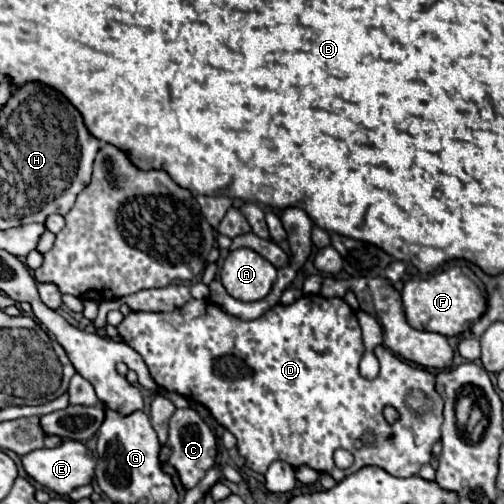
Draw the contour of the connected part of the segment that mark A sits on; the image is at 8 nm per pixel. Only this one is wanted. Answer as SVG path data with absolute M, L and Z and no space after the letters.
M236 249L222 261L220 283L238 301L260 301L276 283L276 267L252 249Z

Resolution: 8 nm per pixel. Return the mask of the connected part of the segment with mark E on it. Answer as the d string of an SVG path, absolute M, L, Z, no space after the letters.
M66 439L58 447L52 447L52 449L34 449L32 453L22 457L22 465L26 473L40 485L48 487L50 491L56 491L58 495L68 495L72 489L80 485L88 485L92 481L96 459L86 445L74 439Z

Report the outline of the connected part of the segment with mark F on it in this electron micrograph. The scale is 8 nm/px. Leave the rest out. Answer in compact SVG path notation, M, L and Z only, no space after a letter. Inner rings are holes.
M450 265L428 279L406 281L402 289L402 303L406 319L414 329L434 331L446 337L464 333L486 311L486 297L480 281L466 265Z

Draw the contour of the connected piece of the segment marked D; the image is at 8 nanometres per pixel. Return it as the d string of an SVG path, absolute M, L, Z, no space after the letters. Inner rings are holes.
M304 295L304 297L296 299L292 305L282 305L282 303L280 303L280 305L276 305L274 309L268 309L268 313L264 313L262 317L252 319L252 321L238 319L238 317L226 313L224 309L220 309L218 305L208 303L208 301L210 301L210 299L190 299L186 305L178 307L178 309L170 311L170 313L134 313L134 311L132 311L130 315L124 317L124 321L122 321L116 329L118 329L118 335L120 335L132 349L136 349L136 351L144 357L144 361L146 361L146 365L148 365L148 369L150 369L150 375L152 375L152 379L156 381L156 385L158 385L160 389L164 389L164 391L176 391L176 393L180 393L180 395L186 397L186 399L192 397L194 403L200 403L200 405L204 405L206 409L210 409L212 417L214 417L222 427L226 427L226 429L238 439L238 445L236 445L236 447L238 447L238 453L244 457L246 467L250 467L250 469L256 471L256 473L264 473L272 461L282 459L282 461L286 461L286 463L290 463L290 465L294 465L294 467L308 465L308 467L312 467L312 469L316 469L316 471L320 471L320 473L330 473L336 481L340 481L342 477L346 477L346 475L350 475L350 473L354 473L354 471L358 471L358 469L362 469L362 467L366 467L366 465L382 467L382 469L386 469L386 471L388 471L390 475L394 475L394 477L412 477L412 475L416 475L416 473L420 471L422 465L430 463L432 445L440 439L440 427L442 427L442 421L444 421L442 415L440 415L442 397L440 397L440 395L436 393L436 389L434 389L434 373L428 371L428 369L424 369L424 367L410 365L410 363L402 361L400 357L396 357L388 347L378 345L378 347L376 347L376 357L378 357L378 361L380 361L380 375L378 375L376 379L372 379L372 381L364 379L364 377L358 373L358 363L360 363L362 353L364 353L362 333L360 333L360 325L358 325L356 313L348 307L348 303L346 303L344 299L340 299L340 297L328 297L328 299L326 299L326 297L322 297L322 295ZM414 389L418 389L418 391L422 391L422 393L426 393L426 395L432 395L432 403L434 403L434 405L432 405L430 411L426 411L426 413L416 413L416 411L412 411L412 409L406 405L406 399L408 399L408 395L410 395ZM384 405L392 405L392 407L398 409L400 419L398 419L394 425L390 425L390 423L384 421L384 415L382 415ZM364 431L372 431L372 433L376 435L376 443L374 443L372 447L360 445L360 451L356 449L356 453L354 453L354 441L358 443L358 441L360 441L360 435L362 435ZM338 447L342 447L342 449L354 453L354 463L352 463L352 467L348 467L348 469L338 469L338 467L334 465L332 455L334 455L334 451L336 451Z

